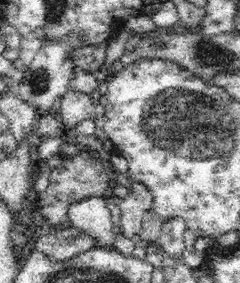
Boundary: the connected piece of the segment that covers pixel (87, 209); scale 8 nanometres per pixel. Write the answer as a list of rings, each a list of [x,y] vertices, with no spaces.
[[[85,196],[69,203],[66,211],[68,221],[81,231],[100,239],[101,247],[117,249],[125,257],[132,257],[131,246],[135,239],[125,238],[113,231],[111,214],[104,196]]]

